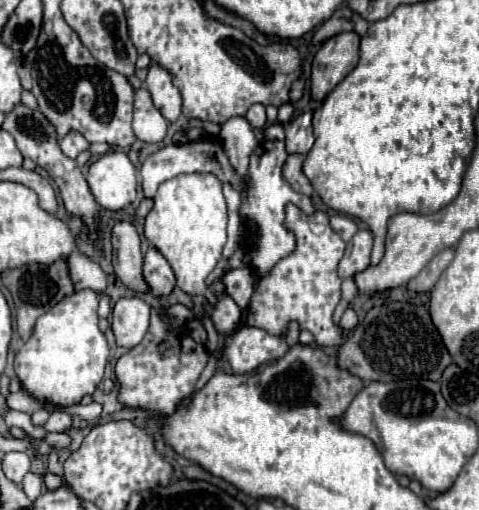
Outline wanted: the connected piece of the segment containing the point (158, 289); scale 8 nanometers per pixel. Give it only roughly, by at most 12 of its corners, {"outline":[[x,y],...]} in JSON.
{"outline":[[154,247],[144,255],[144,279],[156,297],[176,285],[172,267]]}

